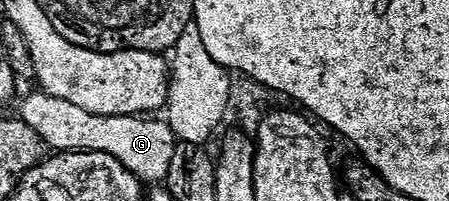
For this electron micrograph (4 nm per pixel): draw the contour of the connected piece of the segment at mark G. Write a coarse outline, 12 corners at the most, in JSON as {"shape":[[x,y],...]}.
{"shape":[[35,91],[20,120],[44,146],[107,153],[164,182],[177,140],[166,120],[99,116]]}

